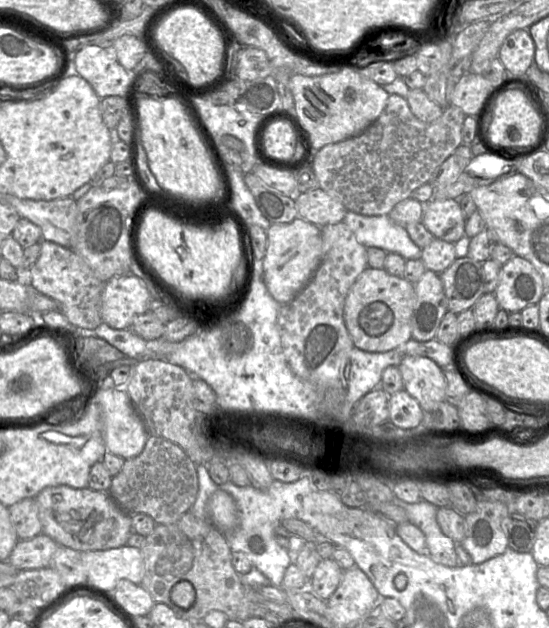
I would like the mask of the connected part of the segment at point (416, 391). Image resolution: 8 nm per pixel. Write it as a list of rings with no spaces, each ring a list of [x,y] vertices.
[[[406,356],[398,368],[404,389],[419,403],[422,410],[431,409],[445,400],[444,371],[433,360],[422,356]]]

